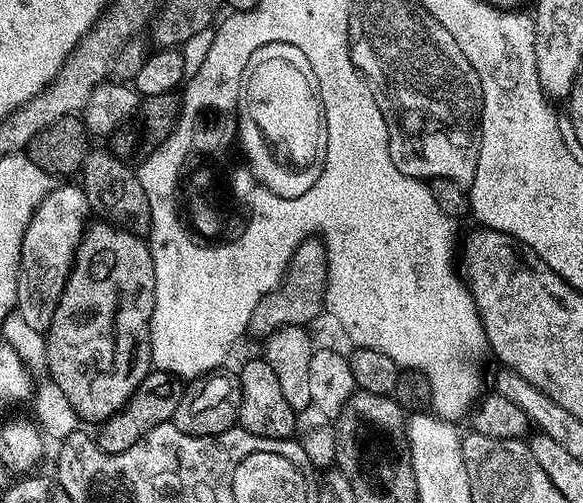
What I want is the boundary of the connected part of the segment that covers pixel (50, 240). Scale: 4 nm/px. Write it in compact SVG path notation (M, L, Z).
M63 182L52 187L49 195L40 202L23 239L23 257L19 263L19 303L17 311L33 325L33 330L46 333L59 305L59 299L71 277L75 252L89 223L87 215L93 205L87 200L82 187L75 182Z

